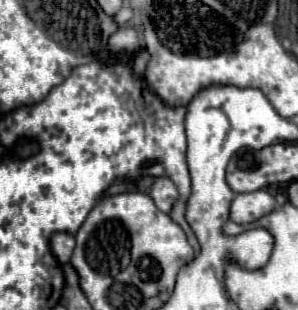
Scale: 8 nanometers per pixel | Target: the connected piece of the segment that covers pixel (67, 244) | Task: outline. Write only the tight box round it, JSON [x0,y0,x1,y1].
[50,232,75,264]

